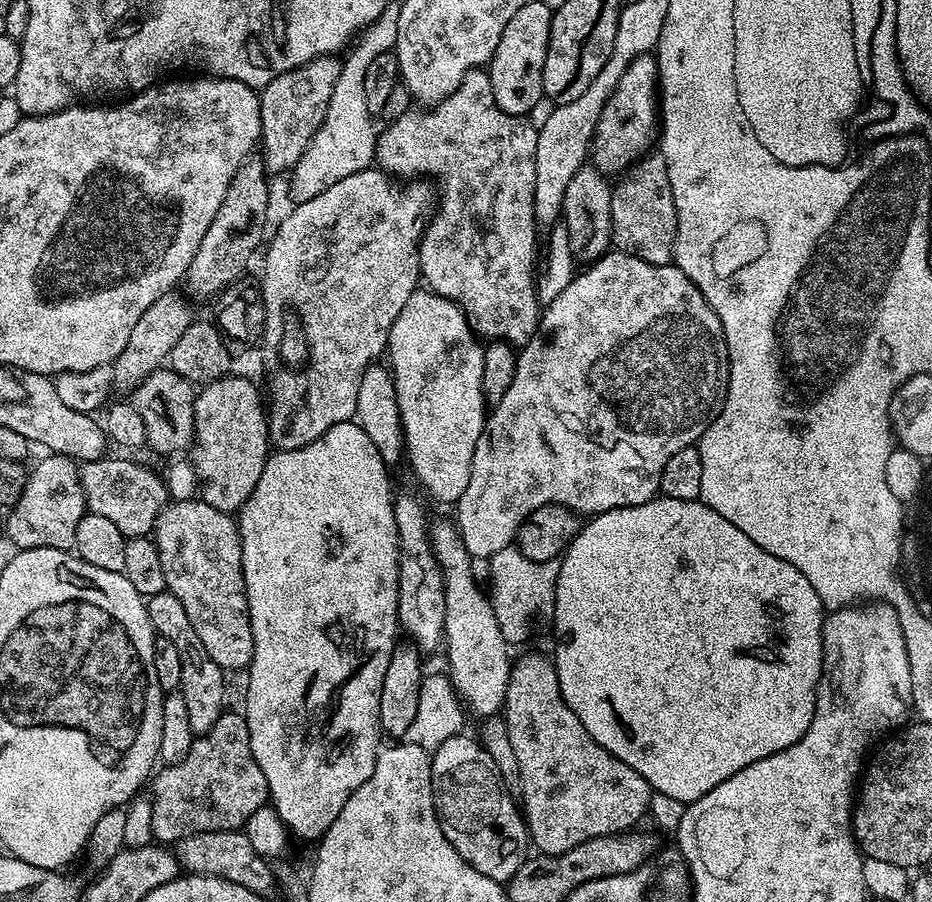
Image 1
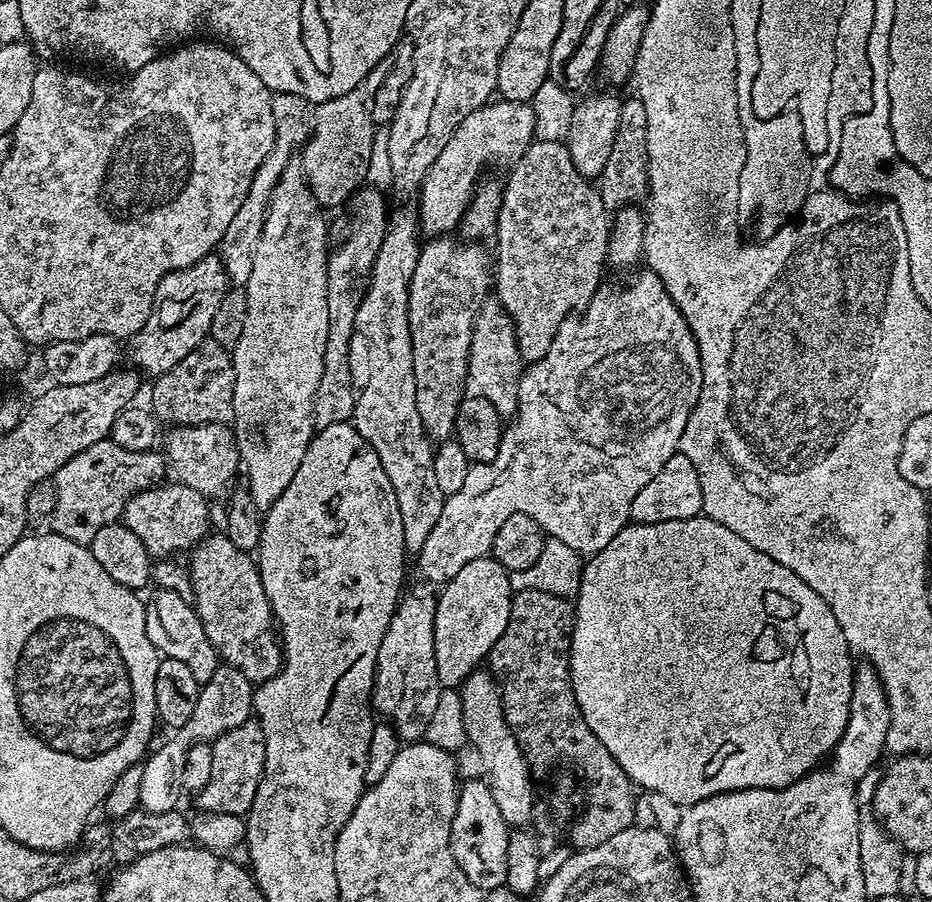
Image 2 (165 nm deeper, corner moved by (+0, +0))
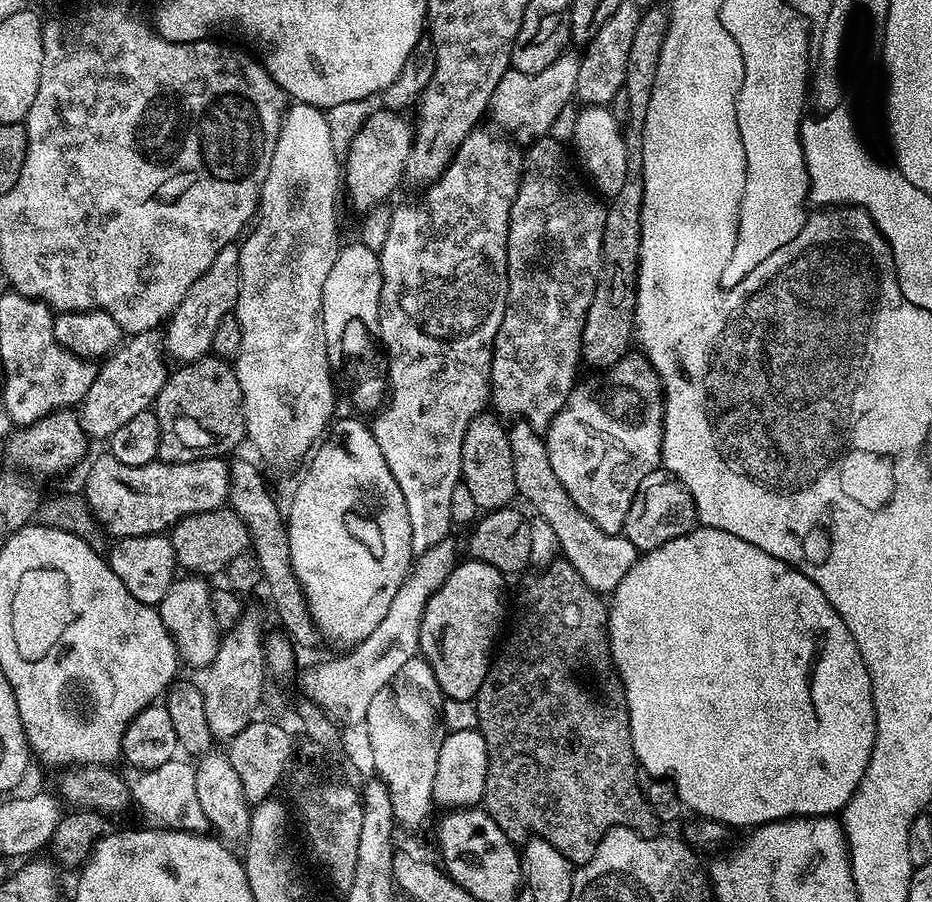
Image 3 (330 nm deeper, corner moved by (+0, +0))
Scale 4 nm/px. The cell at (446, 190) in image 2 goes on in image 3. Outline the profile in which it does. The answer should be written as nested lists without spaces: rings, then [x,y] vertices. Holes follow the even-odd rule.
[[[565,50],[554,63],[546,66],[546,70],[538,74],[522,74],[517,68],[509,67],[508,72],[502,74],[492,95],[490,120],[492,116],[493,122],[491,123],[505,133],[516,132],[517,141],[531,142],[547,137],[551,126],[554,125],[554,118],[558,117],[563,107],[573,103],[579,65],[580,56],[572,53],[572,50]]]

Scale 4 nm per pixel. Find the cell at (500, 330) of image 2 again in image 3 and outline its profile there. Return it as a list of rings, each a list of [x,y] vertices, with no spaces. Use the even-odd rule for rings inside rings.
[[[516,420],[508,428],[510,442],[510,458],[514,458],[514,480],[519,499],[528,500],[535,515],[539,519],[550,522],[554,534],[558,534],[559,555],[578,570],[582,582],[590,586],[595,592],[611,594],[622,582],[638,559],[638,550],[634,542],[627,540],[621,533],[606,534],[578,506],[574,506],[574,498],[566,494],[562,482],[558,482],[558,474],[554,474],[554,466],[550,466],[550,454],[545,437],[537,429],[532,428],[524,420]]]

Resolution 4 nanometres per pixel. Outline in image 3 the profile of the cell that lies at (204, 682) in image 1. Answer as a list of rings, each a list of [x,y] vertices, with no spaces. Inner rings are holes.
[[[184,574],[173,579],[166,594],[160,599],[158,611],[166,630],[172,635],[176,651],[185,665],[204,670],[218,652],[222,629],[216,624],[212,613],[212,593],[207,579],[196,574]]]

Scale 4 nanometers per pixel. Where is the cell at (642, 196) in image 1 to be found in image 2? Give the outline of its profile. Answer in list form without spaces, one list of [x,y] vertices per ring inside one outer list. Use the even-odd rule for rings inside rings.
[[[630,96],[630,99],[623,99],[620,105],[619,112],[619,120],[618,120],[618,134],[614,134],[614,146],[610,146],[610,158],[606,162],[606,166],[602,170],[602,174],[598,178],[598,191],[600,193],[600,197],[602,198],[602,202],[605,204],[607,208],[610,210],[615,210],[618,208],[622,208],[625,206],[636,206],[641,202],[639,200],[647,201],[649,199],[648,194],[648,143],[646,142],[646,108],[642,104],[641,100],[637,96]]]

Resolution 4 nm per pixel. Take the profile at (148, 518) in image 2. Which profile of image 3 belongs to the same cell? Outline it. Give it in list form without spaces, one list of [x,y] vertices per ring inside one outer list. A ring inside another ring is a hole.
[[[230,506],[206,510],[202,514],[190,514],[173,524],[170,539],[176,555],[177,565],[188,574],[223,573],[230,558],[249,551],[250,537],[244,520]]]

